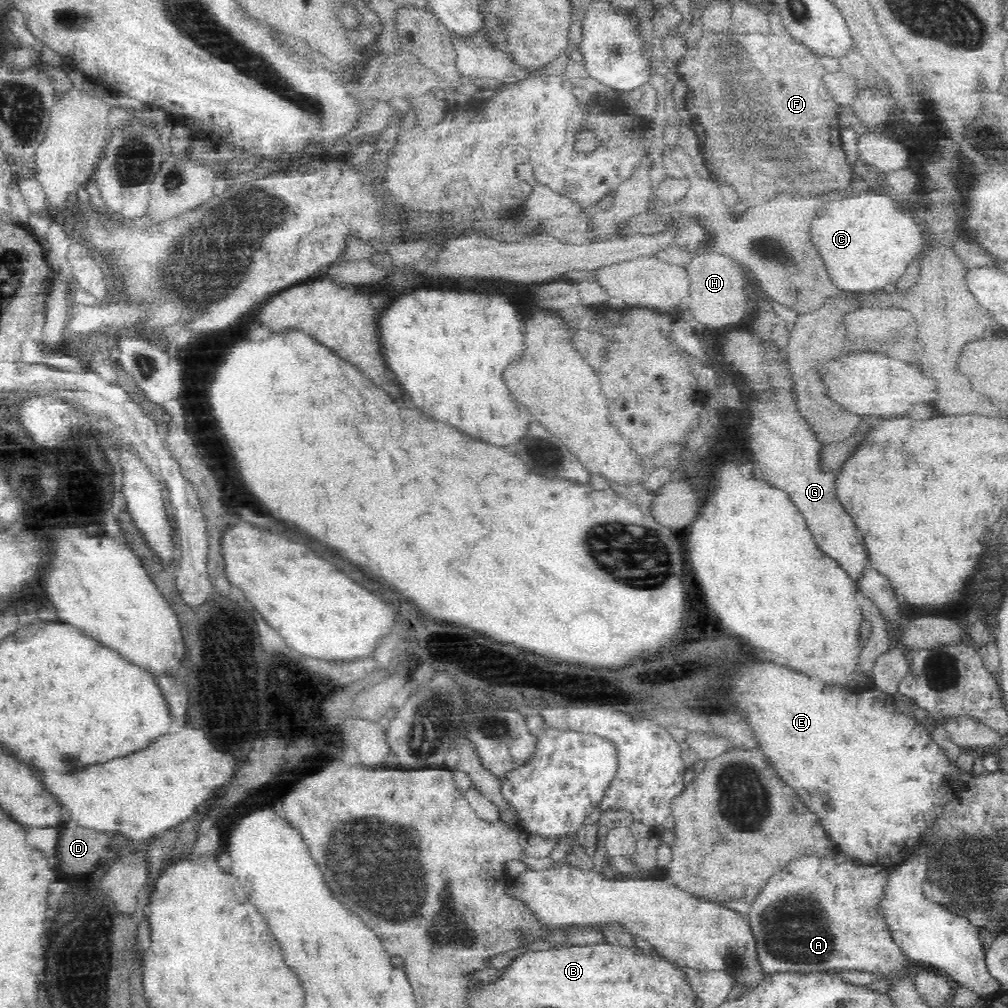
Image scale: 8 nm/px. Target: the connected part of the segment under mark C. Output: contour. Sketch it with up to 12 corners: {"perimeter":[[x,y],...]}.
{"perimeter":[[890,196],[824,204],[810,240],[846,292],[894,284],[926,239]]}

